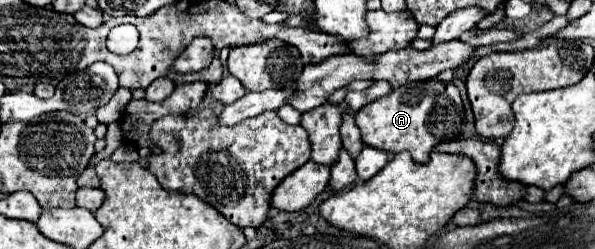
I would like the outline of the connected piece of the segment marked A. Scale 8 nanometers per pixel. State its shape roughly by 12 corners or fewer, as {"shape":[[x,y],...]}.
{"shape":[[409,82],[355,114],[367,146],[419,164],[459,140],[453,82]]}

